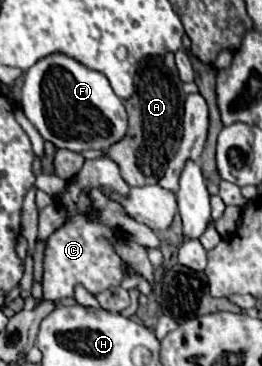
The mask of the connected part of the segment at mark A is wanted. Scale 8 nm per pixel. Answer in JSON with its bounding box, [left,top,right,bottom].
[106,57,184,187]

